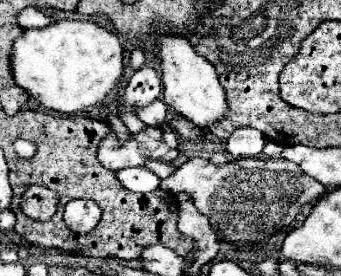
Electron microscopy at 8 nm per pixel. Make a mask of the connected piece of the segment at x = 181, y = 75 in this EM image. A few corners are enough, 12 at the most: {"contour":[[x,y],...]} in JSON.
{"contour":[[161,38],[165,104],[201,130],[227,114],[215,68]]}

